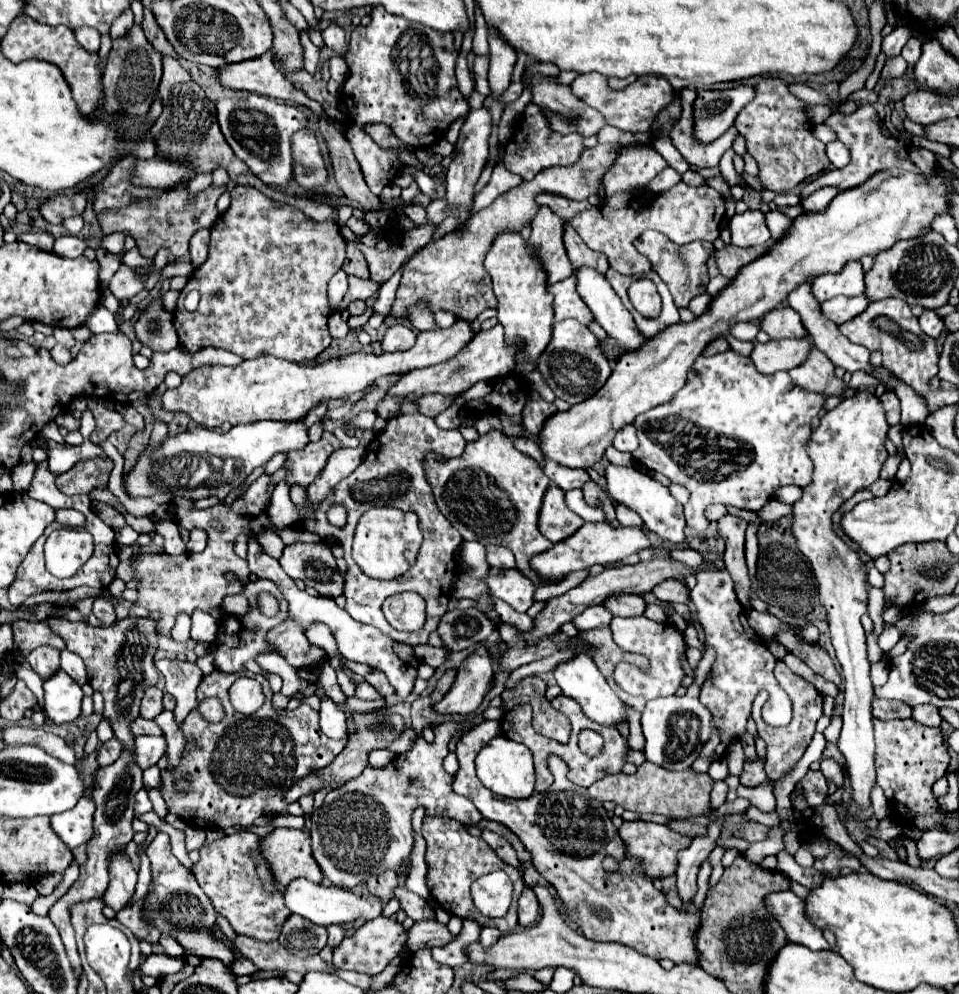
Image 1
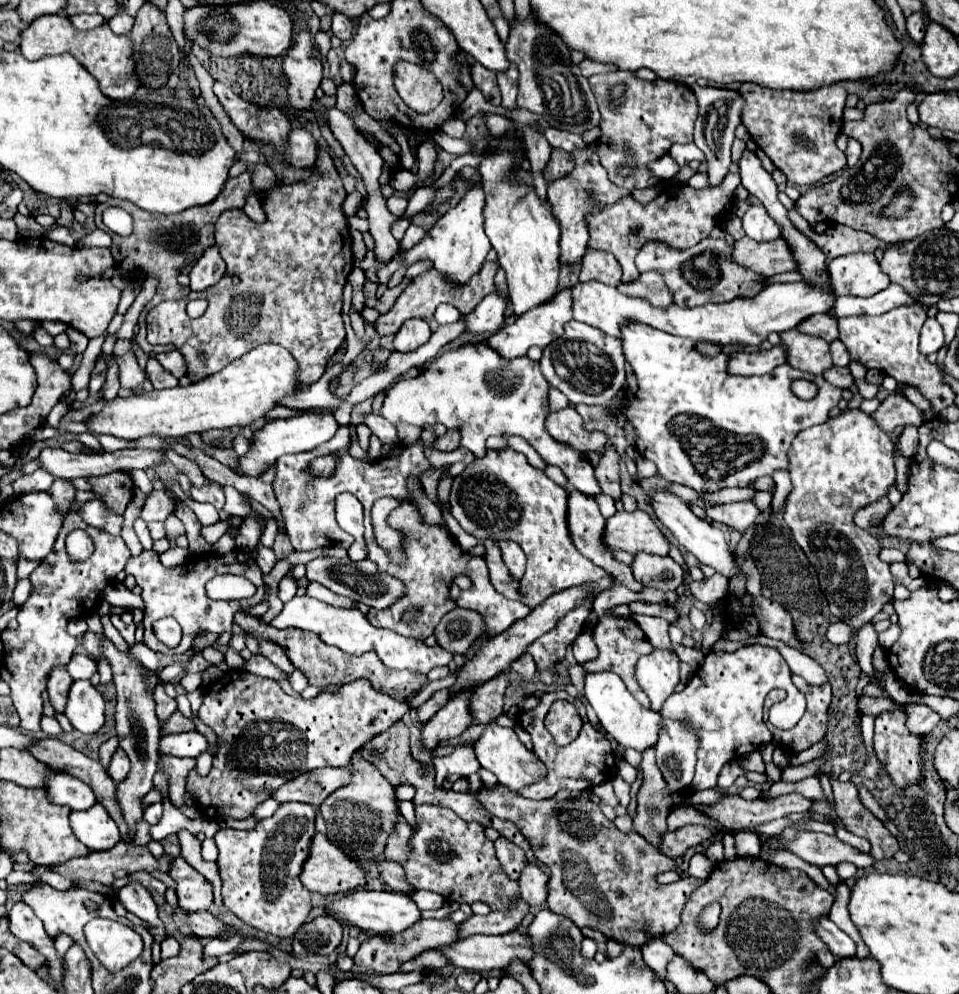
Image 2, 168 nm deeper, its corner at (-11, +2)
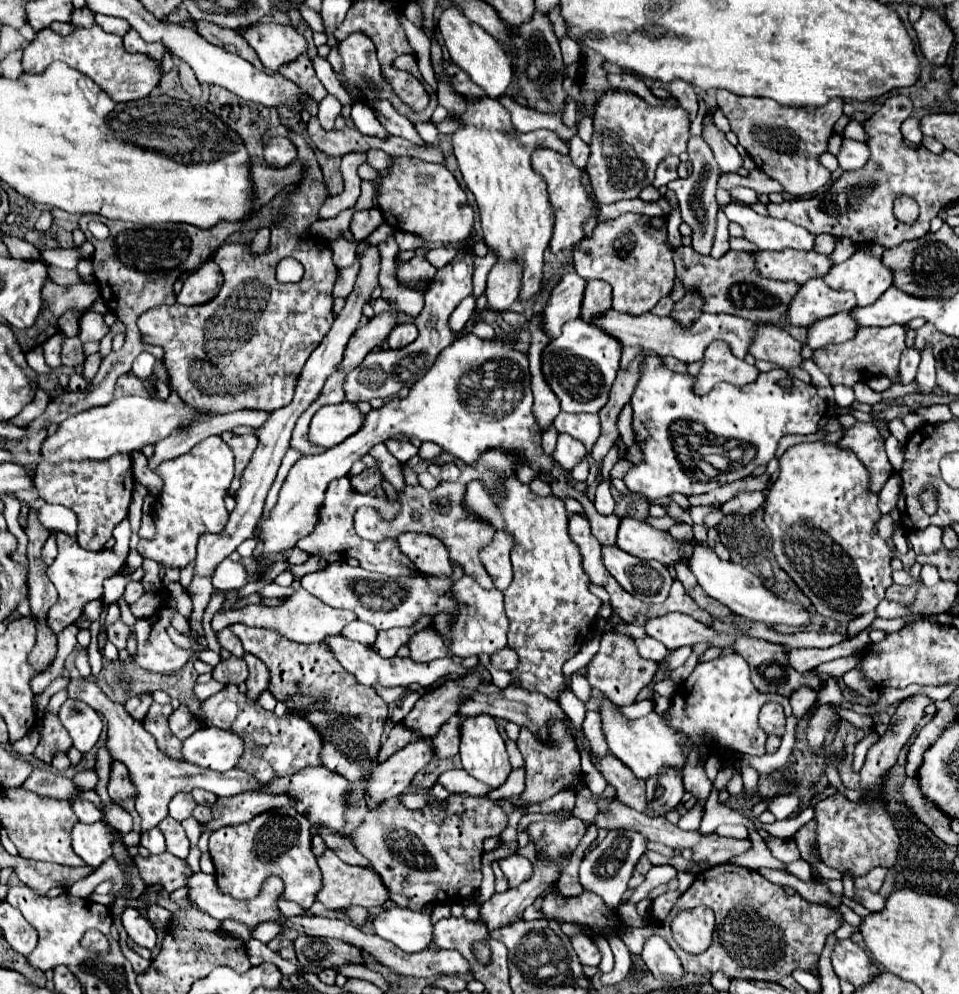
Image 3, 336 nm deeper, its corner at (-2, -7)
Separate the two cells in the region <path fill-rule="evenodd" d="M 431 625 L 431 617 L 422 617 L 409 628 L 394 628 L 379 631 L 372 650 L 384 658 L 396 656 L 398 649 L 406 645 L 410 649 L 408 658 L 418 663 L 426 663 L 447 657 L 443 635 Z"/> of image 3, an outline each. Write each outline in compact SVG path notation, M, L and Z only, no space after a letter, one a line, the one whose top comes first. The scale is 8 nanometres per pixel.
M422 617L416 625L409 628L394 628L388 631L379 631L378 637L372 645L372 650L384 658L396 656L398 649L408 643L408 639L415 632L421 632L431 625L431 617Z
M431 626L415 632L405 645L410 649L408 658L414 662L426 663L447 657L443 635Z

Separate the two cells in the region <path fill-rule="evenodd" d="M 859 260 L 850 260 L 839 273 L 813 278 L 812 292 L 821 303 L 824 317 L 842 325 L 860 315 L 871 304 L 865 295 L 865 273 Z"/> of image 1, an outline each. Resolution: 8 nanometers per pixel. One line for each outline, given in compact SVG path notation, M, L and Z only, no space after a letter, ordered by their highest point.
M850 260L839 273L824 273L813 278L812 292L820 303L833 297L865 294L865 273L859 260Z
M865 294L856 297L837 296L821 303L821 310L824 317L835 325L842 325L860 315L870 304L871 299Z

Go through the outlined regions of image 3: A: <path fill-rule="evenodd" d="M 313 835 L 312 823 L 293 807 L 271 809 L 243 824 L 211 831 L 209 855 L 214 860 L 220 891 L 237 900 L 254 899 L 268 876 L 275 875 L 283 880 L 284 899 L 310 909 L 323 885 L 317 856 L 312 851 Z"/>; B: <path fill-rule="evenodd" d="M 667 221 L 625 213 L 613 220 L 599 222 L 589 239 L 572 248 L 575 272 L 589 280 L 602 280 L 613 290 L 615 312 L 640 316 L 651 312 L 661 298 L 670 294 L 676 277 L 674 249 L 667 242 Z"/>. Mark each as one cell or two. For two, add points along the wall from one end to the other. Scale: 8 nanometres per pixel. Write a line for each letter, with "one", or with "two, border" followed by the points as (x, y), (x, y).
A: one
B: one

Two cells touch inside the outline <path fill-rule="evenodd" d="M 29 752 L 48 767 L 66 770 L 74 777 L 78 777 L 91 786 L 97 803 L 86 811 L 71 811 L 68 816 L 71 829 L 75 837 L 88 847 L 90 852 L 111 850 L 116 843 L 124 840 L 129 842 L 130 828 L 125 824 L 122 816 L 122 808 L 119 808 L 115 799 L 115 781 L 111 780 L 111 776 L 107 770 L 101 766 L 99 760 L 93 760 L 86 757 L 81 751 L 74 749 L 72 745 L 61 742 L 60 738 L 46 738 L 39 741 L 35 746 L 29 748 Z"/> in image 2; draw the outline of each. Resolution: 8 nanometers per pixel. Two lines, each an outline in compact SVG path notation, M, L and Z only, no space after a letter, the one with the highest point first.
M46 738L39 741L35 746L29 748L29 752L43 763L46 763L48 767L54 767L55 769L66 770L74 777L78 777L91 786L94 792L97 802L104 805L104 810L111 815L116 826L119 827L122 840L124 842L129 842L129 832L130 828L125 824L125 820L122 816L122 808L119 808L117 800L115 799L115 781L111 780L111 776L107 773L107 770L101 766L99 760L93 760L86 757L81 751L74 749L72 745L61 742L60 738Z
M99 802L86 811L72 810L68 819L73 834L90 852L111 850L122 840L119 827Z

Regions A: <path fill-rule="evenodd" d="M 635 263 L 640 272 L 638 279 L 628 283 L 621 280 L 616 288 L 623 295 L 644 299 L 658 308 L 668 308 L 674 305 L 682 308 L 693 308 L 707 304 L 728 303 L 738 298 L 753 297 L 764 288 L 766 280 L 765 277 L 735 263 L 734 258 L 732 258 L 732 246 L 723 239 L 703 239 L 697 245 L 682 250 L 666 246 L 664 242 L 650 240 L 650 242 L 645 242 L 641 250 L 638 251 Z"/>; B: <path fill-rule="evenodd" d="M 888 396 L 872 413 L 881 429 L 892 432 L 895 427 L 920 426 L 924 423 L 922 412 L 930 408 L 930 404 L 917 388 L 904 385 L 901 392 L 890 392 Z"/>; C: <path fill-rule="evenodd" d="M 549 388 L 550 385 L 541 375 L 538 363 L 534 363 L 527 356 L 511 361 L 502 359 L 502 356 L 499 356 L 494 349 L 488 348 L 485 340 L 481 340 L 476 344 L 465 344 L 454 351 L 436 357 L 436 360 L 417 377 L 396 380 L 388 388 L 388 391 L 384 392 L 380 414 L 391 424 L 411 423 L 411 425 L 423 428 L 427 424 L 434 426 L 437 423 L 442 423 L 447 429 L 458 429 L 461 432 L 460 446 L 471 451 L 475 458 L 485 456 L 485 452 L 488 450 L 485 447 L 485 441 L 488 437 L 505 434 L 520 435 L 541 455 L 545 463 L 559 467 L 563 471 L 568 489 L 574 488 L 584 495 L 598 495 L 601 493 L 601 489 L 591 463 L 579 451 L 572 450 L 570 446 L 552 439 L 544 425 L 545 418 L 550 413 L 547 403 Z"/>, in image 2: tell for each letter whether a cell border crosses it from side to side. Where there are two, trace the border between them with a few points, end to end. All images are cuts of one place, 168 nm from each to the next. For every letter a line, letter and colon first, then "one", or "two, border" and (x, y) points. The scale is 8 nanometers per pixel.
A: two, border (640, 273), (651, 269), (657, 270), (671, 289), (675, 304)
B: two, border (899, 392), (911, 402), (922, 411)
C: one

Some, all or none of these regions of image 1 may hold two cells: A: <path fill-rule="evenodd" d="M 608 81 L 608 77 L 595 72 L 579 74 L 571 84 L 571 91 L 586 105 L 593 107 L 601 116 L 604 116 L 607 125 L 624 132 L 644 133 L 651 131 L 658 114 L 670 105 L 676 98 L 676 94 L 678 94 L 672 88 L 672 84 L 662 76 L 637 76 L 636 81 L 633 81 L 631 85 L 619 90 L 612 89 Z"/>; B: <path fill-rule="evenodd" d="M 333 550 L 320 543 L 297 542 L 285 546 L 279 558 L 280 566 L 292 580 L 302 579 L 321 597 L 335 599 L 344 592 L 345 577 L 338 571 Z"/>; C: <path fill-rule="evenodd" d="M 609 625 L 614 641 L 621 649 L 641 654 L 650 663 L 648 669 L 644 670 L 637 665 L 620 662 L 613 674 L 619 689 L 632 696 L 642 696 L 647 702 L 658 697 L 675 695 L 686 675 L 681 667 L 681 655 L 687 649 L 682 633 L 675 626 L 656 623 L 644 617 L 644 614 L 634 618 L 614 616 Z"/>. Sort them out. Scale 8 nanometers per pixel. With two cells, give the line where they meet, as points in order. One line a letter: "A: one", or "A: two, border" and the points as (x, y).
A: one
B: one
C: one

